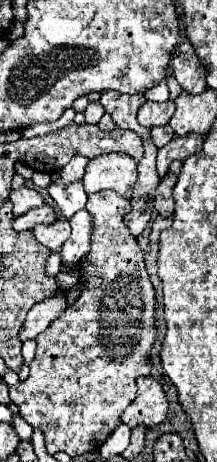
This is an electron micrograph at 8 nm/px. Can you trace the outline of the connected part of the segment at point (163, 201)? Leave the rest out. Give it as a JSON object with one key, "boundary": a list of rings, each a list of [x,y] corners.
{"boundary":[[[174,161],[166,173],[166,177],[160,181],[160,185],[156,187],[156,195],[154,195],[154,209],[162,215],[162,217],[172,217],[174,211],[174,199],[172,199],[172,189],[176,185],[178,173],[182,169],[180,161]]]}

